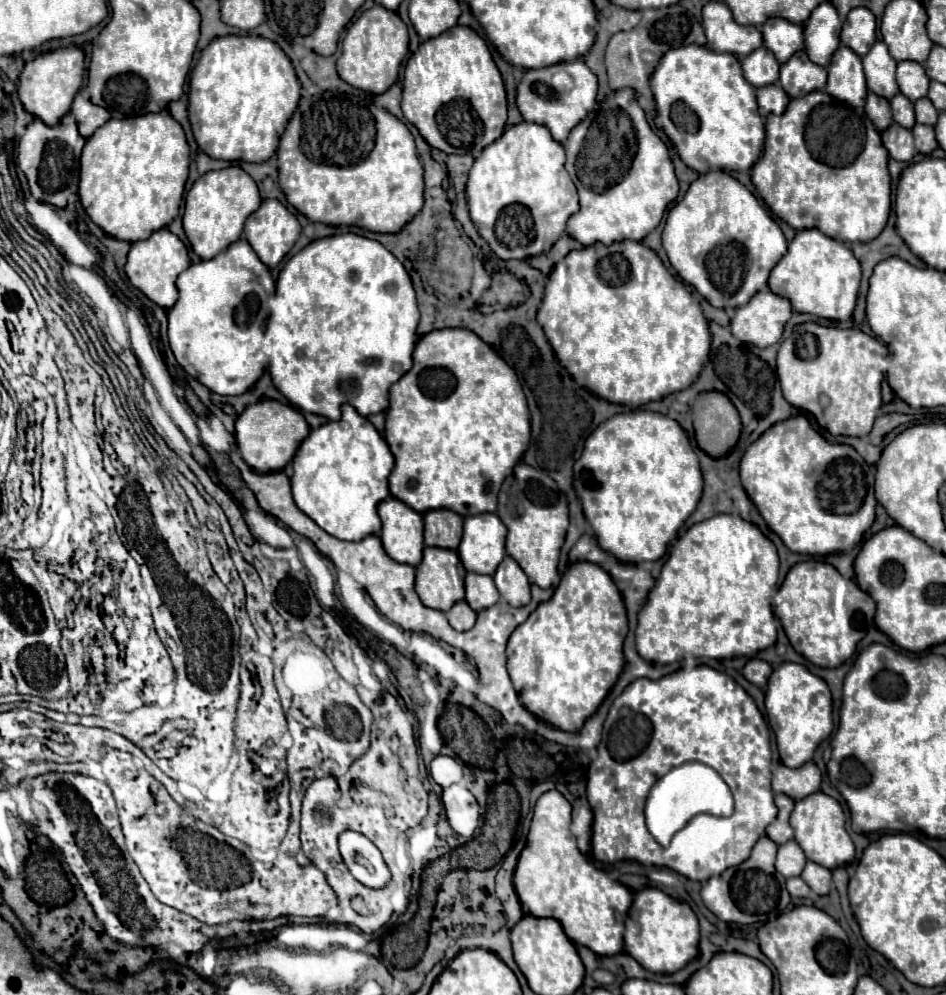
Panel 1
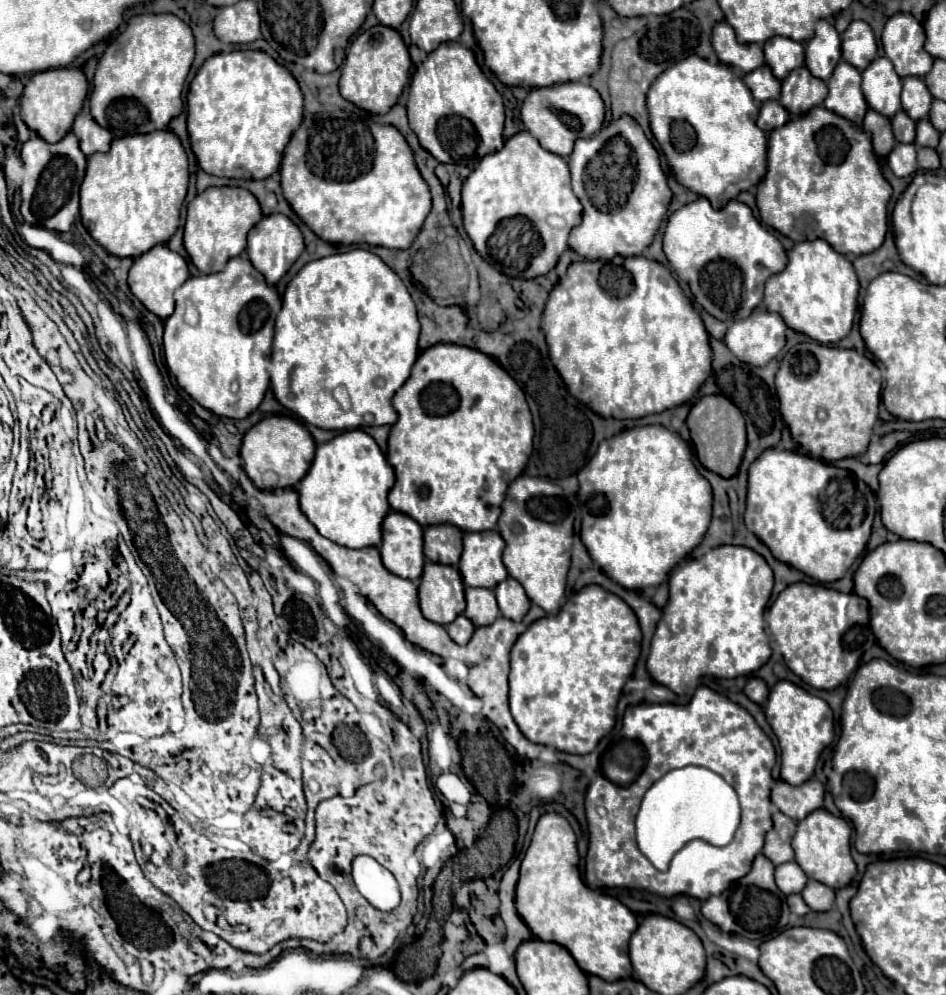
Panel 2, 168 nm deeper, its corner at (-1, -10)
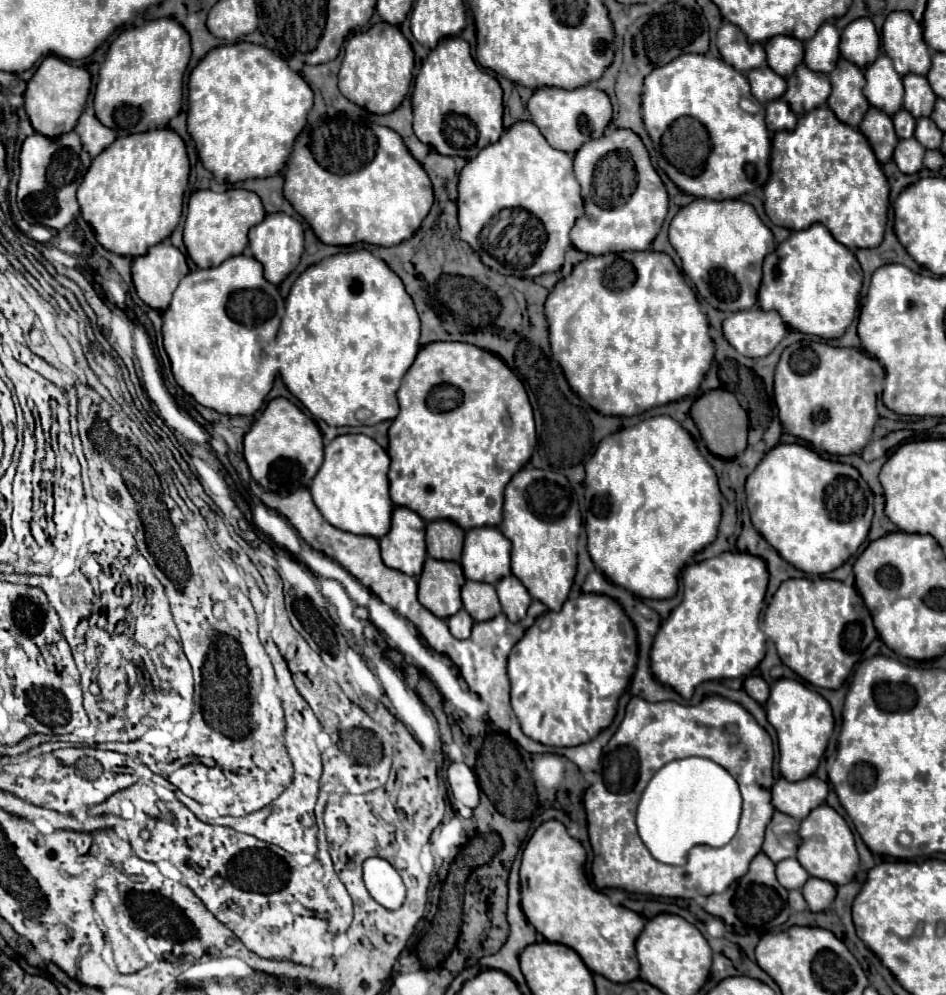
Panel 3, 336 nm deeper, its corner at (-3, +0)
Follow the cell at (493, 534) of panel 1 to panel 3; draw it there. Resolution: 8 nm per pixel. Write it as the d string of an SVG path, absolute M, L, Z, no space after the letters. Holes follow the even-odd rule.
M495 526L467 530L461 556L465 578L497 584L503 576L511 574L509 550L509 538Z

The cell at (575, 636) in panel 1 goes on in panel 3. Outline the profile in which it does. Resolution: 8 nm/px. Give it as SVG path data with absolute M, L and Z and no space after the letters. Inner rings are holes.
M581 594L577 600L567 600L559 612L551 612L551 610L543 612L535 620L535 624L525 632L525 636L513 646L513 652L509 654L509 666L507 666L509 680L511 680L511 702L515 700L515 704L511 704L511 706L513 706L513 712L519 720L519 724L521 724L523 734L529 738L535 738L537 742L547 744L547 746L579 746L579 744L591 742L601 730L605 730L613 722L613 716L617 710L617 700L623 694L623 690L627 688L627 684L635 672L635 664L637 664L637 630L635 630L635 624L631 622L631 618L623 610L623 606L617 600L613 600L611 596Z

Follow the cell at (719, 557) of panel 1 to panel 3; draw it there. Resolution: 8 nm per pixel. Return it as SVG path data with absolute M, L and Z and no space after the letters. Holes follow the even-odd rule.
M723 552L715 558L709 558L709 560L703 560L703 562L695 562L695 564L689 564L683 574L683 600L681 604L661 622L661 628L655 636L655 642L653 642L653 648L651 648L651 670L653 670L653 676L661 682L661 684L667 684L671 688L675 688L683 698L691 698L693 696L693 690L697 684L705 682L705 680L719 680L719 678L739 678L739 676L749 676L757 664L763 660L765 656L765 632L761 630L761 610L763 610L763 598L765 598L765 592L767 592L767 582L769 582L769 572L767 572L767 562L761 558L761 556L753 556L749 552Z

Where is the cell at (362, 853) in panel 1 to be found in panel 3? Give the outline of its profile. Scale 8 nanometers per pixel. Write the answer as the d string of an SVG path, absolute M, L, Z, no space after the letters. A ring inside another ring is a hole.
M383 858L363 862L363 880L373 900L389 910L397 910L405 900L405 884L399 872Z

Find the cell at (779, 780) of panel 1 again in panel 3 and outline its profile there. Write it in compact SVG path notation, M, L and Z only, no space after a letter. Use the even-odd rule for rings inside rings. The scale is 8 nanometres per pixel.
M809 776L799 782L779 778L773 784L773 806L797 820L803 820L813 808L825 802L827 792L827 782L817 776Z

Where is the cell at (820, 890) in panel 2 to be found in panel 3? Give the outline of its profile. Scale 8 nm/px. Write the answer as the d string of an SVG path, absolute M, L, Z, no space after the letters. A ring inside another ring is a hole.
M813 876L805 882L801 892L813 912L821 912L821 910L829 908L831 902L835 900L835 886L831 882L825 882L825 880L813 878Z

